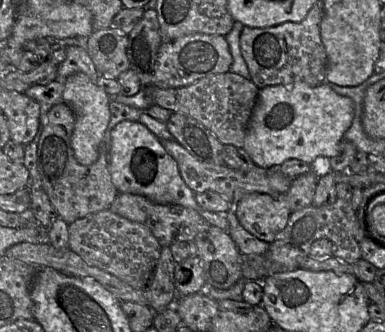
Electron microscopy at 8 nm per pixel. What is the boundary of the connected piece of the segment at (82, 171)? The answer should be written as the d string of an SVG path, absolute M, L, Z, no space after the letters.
M66 103L51 107L47 114L37 149L37 168L51 204L59 217L68 224L87 215L110 209L119 193L109 171L109 150L101 145L98 158L89 165L79 163L74 155L71 138L75 127L75 114Z

